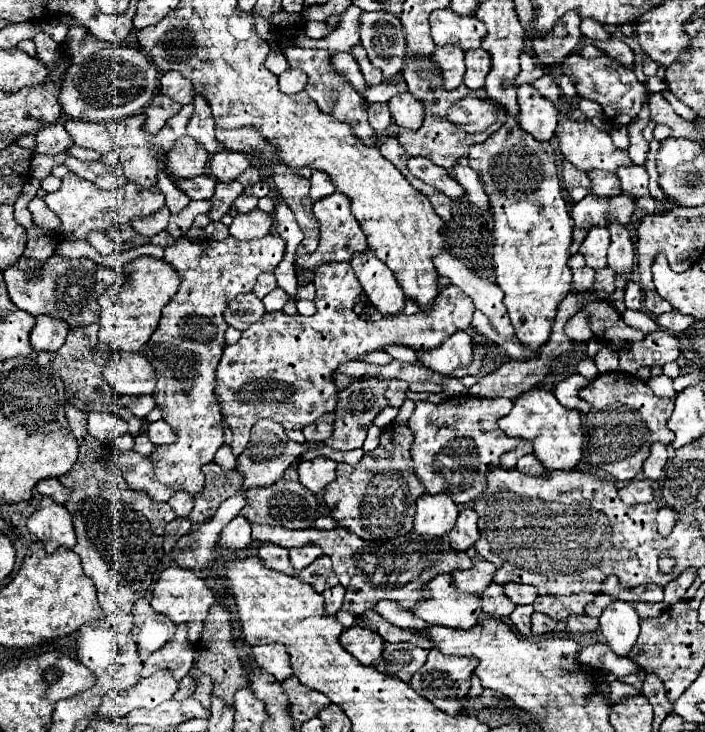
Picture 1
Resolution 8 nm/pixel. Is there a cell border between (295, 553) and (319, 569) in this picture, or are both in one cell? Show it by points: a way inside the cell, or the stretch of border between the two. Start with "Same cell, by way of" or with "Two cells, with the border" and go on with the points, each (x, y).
Two cells, with the border (297, 573), (300, 573), (300, 570), (307, 568), (310, 564), (312, 564), (312, 562), (314, 562), (314, 560), (317, 560), (320, 556), (324, 555)

